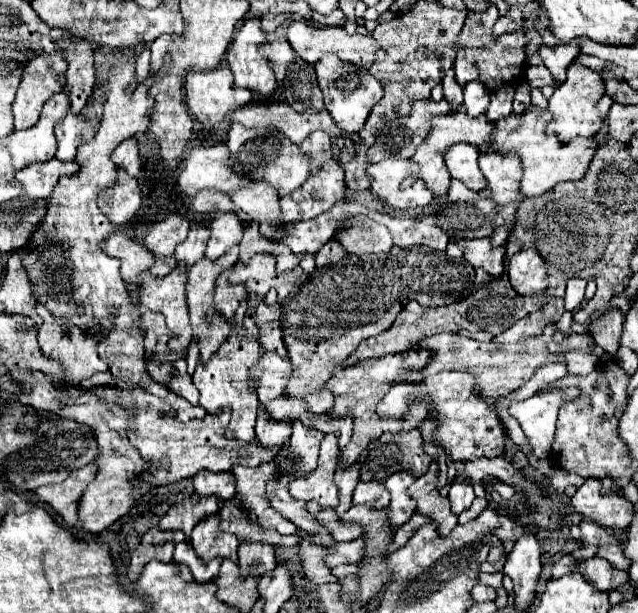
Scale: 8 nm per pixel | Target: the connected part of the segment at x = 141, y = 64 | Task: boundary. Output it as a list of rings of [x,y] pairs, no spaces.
[[[145,44],[143,52],[137,58],[137,74],[139,74],[139,78],[145,78],[149,74],[149,60],[151,60],[151,52],[149,52],[149,44]]]

